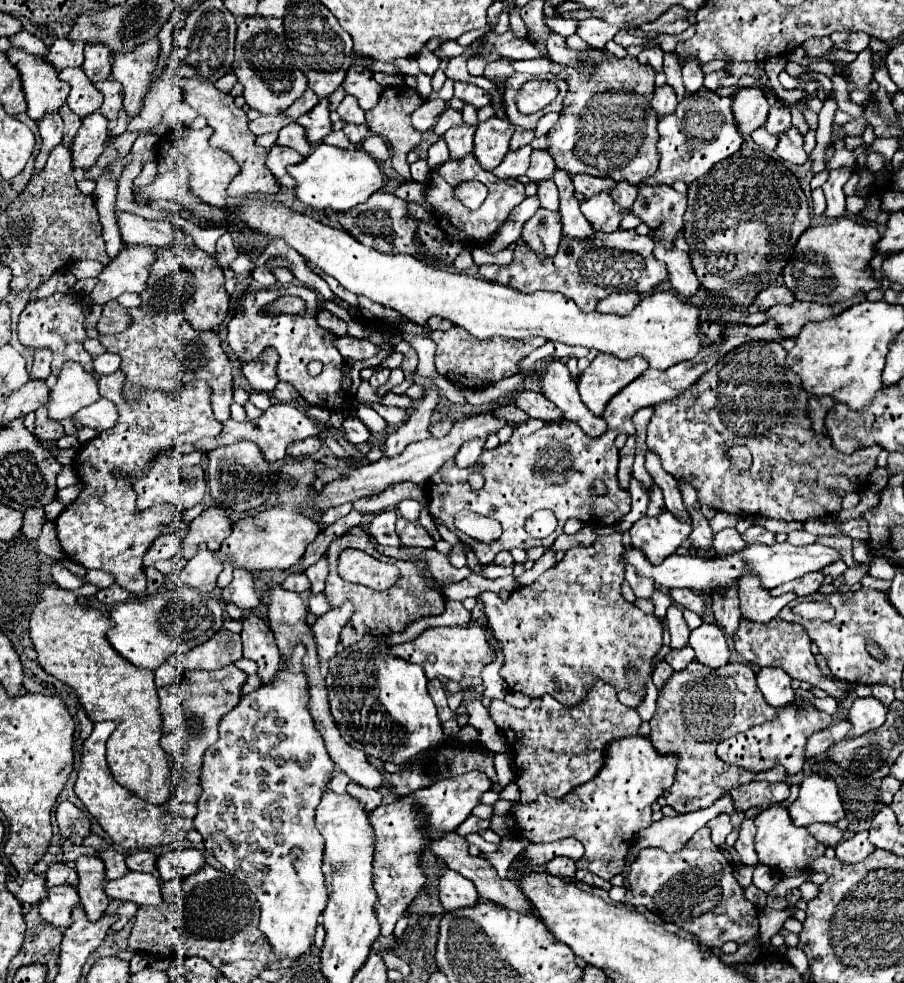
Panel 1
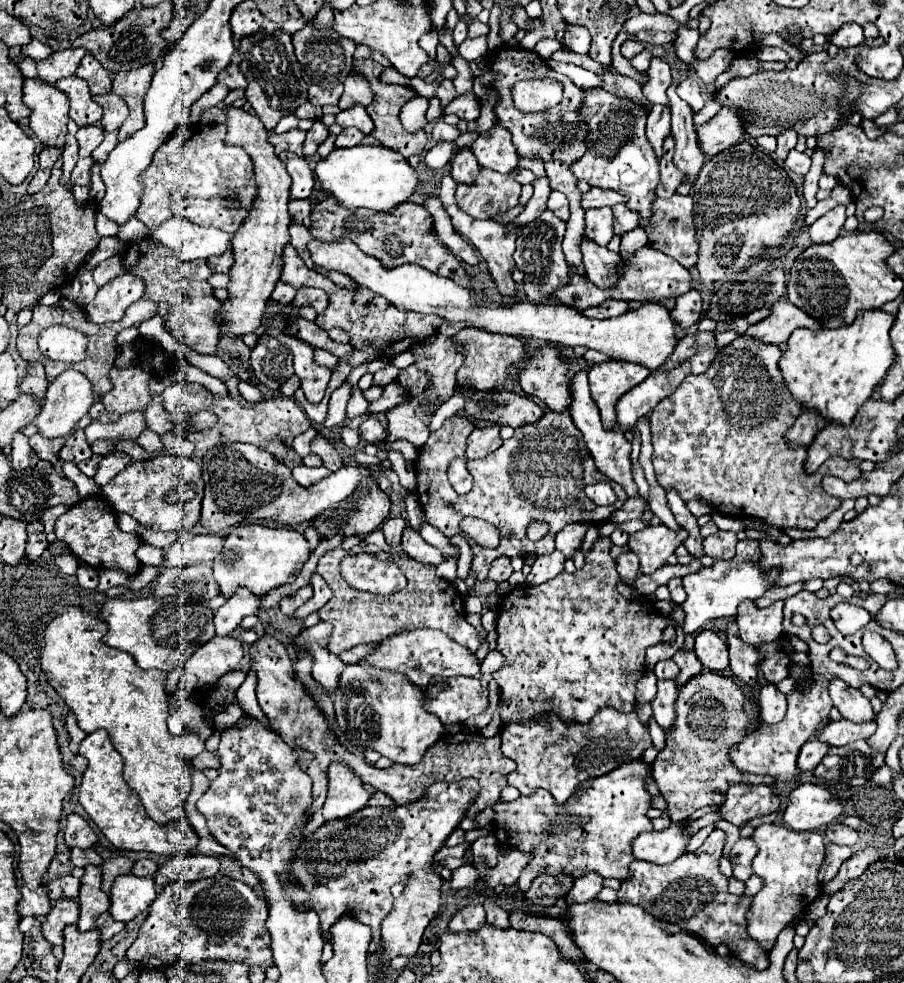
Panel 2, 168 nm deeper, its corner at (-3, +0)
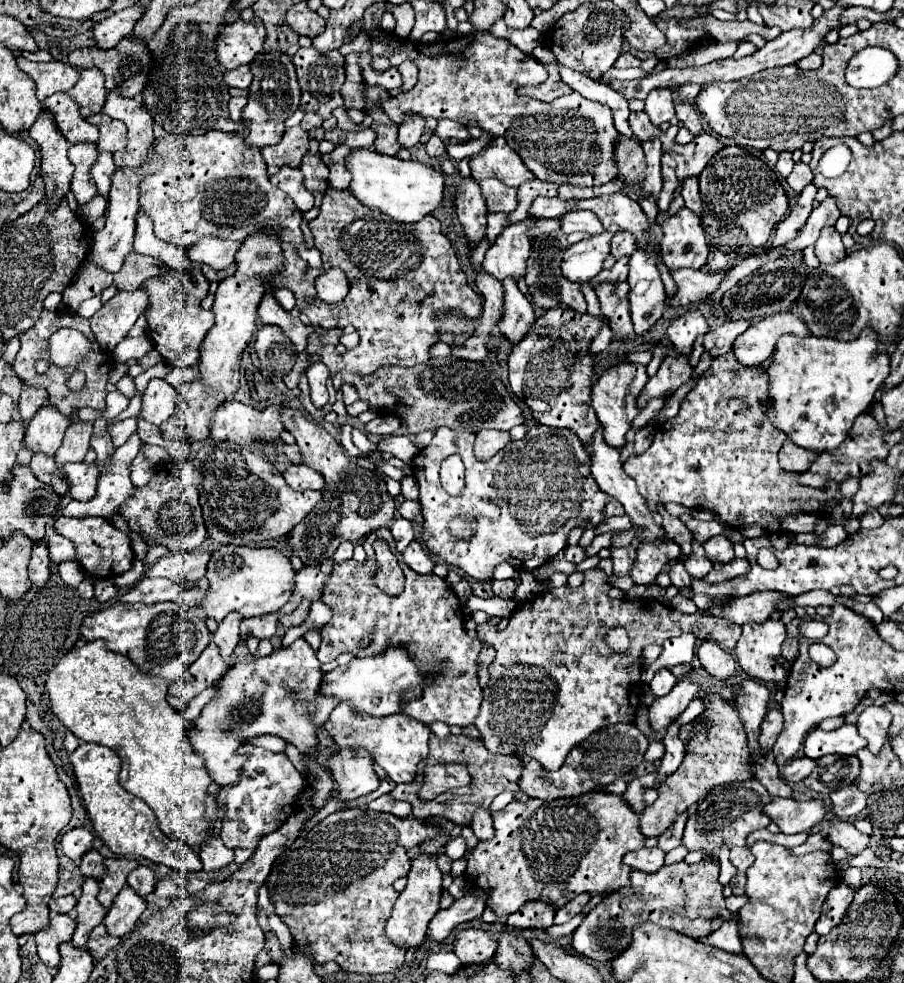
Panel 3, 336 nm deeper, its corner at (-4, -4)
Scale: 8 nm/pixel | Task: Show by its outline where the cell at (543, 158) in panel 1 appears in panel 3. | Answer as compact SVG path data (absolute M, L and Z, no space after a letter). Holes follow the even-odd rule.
M527 216L525 220L503 228L503 232L495 238L495 244L487 250L483 268L487 268L487 272L491 272L497 280L507 276L515 276L515 280L519 280L531 248L527 234L535 222L537 218Z

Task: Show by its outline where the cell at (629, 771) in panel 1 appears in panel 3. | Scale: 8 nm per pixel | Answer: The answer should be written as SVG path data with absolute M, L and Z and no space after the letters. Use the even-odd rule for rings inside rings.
M589 792L575 800L555 802L543 802L539 798L529 798L527 802L513 800L503 810L491 812L491 816L495 836L489 842L479 842L467 856L465 876L473 886L493 890L487 906L491 906L503 922L527 900L545 900L561 908L581 892L591 892L595 896L627 886L631 868L623 864L623 856L645 846L645 836L639 832L639 814L621 794L611 792Z

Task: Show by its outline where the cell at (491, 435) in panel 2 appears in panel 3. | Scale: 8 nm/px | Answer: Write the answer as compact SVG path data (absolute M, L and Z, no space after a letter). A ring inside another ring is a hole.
M483 429L477 432L477 440L475 440L475 456L481 462L491 460L499 450L505 448L505 444L509 442L509 432L494 429Z

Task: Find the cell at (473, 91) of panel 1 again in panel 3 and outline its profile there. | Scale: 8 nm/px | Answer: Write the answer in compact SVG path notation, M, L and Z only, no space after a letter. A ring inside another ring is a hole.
M447 118L439 120L435 134L437 136L443 136L443 140L447 140L447 138L459 138L461 142L467 142L471 138L469 130L463 124L459 124L455 120L447 120Z

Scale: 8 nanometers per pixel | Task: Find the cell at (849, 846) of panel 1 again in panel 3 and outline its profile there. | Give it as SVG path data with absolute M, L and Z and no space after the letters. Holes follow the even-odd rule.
M839 880L835 884L835 888L831 888L831 892L829 892L825 904L823 904L821 918L815 924L815 932L819 936L827 934L833 926L837 926L843 920L853 896L855 896L855 890L849 884L845 884L843 880Z

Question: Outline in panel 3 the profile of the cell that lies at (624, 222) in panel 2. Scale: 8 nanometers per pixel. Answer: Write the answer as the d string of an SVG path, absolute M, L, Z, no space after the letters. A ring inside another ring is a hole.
M617 232L611 240L611 254L615 258L621 256L631 256L631 252L635 252L635 236L631 232Z

